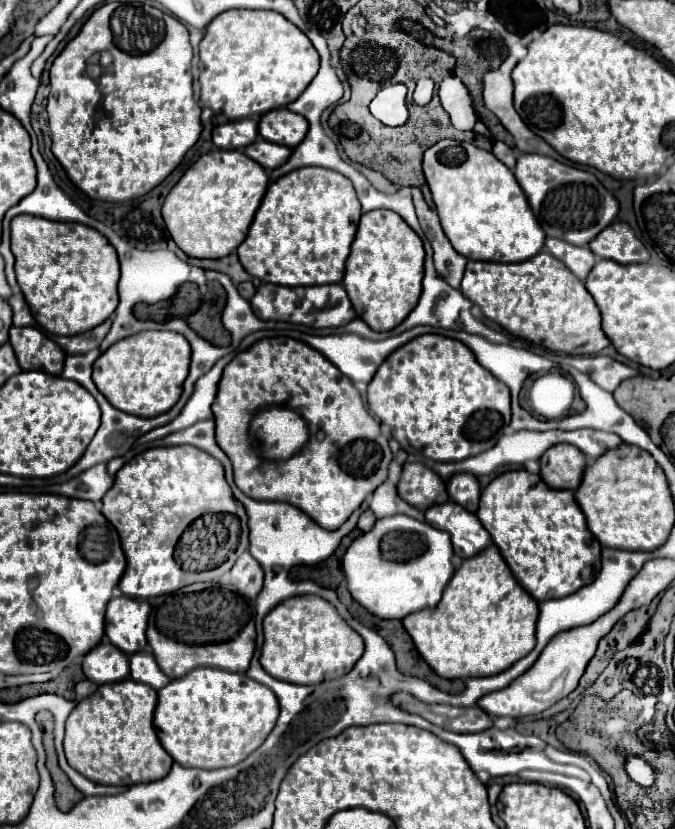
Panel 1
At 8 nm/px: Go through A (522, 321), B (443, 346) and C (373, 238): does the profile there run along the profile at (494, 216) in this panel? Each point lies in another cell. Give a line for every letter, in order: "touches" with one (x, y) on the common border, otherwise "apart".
A: touches (482, 261)
B: apart
C: apart

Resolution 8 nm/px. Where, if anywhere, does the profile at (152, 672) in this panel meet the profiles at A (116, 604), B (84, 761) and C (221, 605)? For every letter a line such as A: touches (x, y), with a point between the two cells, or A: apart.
A: touches (138, 651)
B: touches (143, 683)
C: touches (157, 664)

